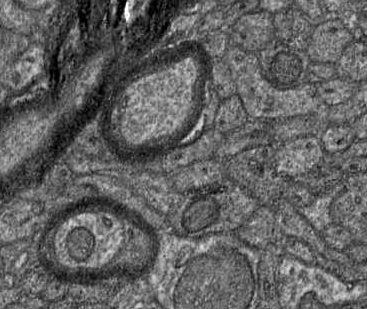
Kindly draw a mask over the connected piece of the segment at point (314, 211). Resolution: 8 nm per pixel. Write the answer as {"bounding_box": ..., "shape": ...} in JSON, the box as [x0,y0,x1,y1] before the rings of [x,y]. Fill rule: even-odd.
{"bounding_box":[297,181,344,234],"shape":[[[344,181],[338,182],[328,192],[316,195],[310,205],[297,208],[298,212],[305,217],[318,233],[321,234],[333,222],[330,208],[343,189]]]}

